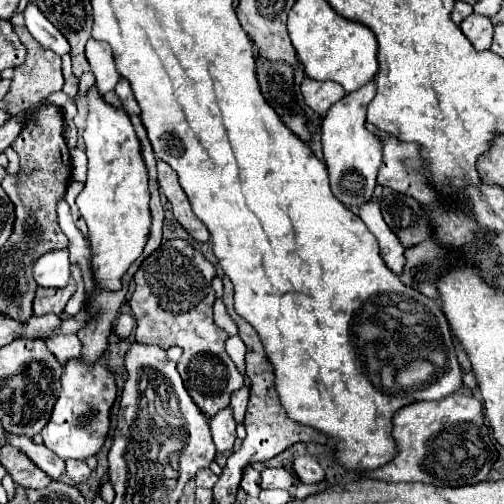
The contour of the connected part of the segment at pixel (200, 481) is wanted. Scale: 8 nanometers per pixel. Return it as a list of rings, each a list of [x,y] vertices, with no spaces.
[[[202,468],[202,470],[198,470],[198,474],[196,474],[196,486],[202,486],[202,488],[212,488],[214,486],[214,482],[218,480],[218,476],[210,470],[210,468]]]

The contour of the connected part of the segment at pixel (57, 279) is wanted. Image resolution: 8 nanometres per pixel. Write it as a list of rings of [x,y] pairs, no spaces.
[[[54,250],[44,254],[34,262],[32,276],[38,286],[46,288],[64,288],[70,280],[70,262],[68,250]]]

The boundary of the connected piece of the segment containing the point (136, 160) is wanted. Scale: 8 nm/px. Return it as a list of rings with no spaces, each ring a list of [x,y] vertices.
[[[92,86],[86,94],[88,114],[84,144],[88,156],[88,180],[78,194],[76,204],[88,224],[90,250],[94,254],[92,268],[100,286],[106,290],[120,290],[122,276],[130,264],[142,254],[150,228],[150,194],[148,170],[140,152],[140,140],[134,132],[130,116],[116,106],[106,104],[104,96]]]

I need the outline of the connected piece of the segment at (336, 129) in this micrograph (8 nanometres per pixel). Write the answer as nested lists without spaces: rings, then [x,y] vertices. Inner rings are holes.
[[[374,78],[362,88],[346,94],[324,116],[322,122],[322,150],[330,174],[334,196],[348,208],[366,204],[376,186],[376,172],[382,164],[382,140],[366,130],[366,108],[374,98]]]

